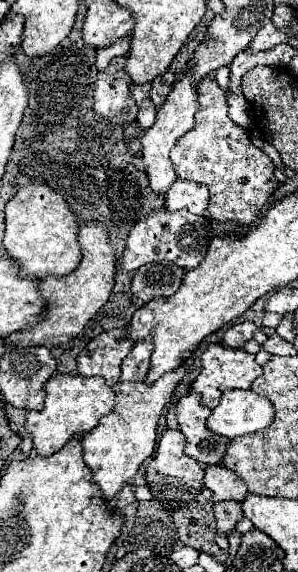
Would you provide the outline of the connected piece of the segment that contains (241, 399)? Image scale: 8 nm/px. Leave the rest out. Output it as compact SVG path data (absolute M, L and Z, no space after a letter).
M224 391L220 405L212 409L208 429L222 437L240 437L266 429L274 421L272 403L254 391Z

